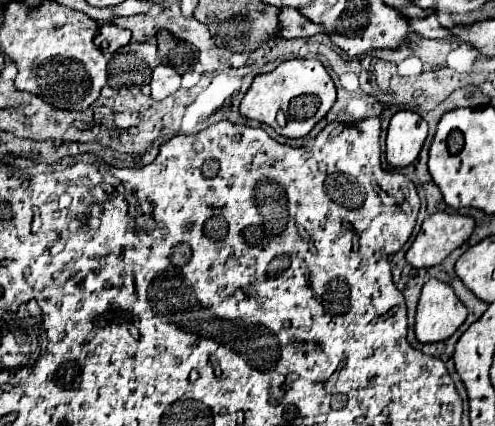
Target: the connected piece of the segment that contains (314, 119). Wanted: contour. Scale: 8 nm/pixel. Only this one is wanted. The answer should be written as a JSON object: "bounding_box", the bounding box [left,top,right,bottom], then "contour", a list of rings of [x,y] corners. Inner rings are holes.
{"bounding_box":[239,60,337,138],"contour":[[[287,60],[273,72],[255,76],[239,110],[245,118],[265,122],[287,138],[303,138],[331,110],[335,100],[337,88],[319,60]]]}

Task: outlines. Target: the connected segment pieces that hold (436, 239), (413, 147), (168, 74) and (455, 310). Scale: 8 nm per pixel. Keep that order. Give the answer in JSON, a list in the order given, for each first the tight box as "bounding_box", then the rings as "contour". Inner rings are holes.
[{"bounding_box":[407,212,475,268],"contour":[[[435,212],[423,224],[407,250],[407,262],[415,268],[431,268],[441,264],[455,248],[459,248],[473,232],[475,220],[463,214]]]},{"bounding_box":[387,110,427,166],"contour":[[[409,110],[397,112],[389,122],[387,162],[391,166],[409,166],[421,152],[427,138],[427,122]]]},{"bounding_box":[151,66,181,100],"contour":[[[157,66],[151,76],[151,98],[155,100],[165,100],[173,92],[179,90],[181,86],[181,76],[177,74],[175,68],[171,66]]]},{"bounding_box":[415,278,467,342],"contour":[[[429,278],[421,290],[415,336],[419,342],[443,342],[465,322],[467,308],[455,296],[453,288],[441,280]]]}]

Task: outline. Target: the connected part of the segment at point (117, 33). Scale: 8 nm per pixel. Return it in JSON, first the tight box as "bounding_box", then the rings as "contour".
{"bounding_box":[95,24,131,54],"contour":[[[113,24],[99,26],[99,32],[95,34],[95,46],[105,54],[113,54],[121,46],[127,46],[129,42],[131,42],[131,30],[117,28]]]}

